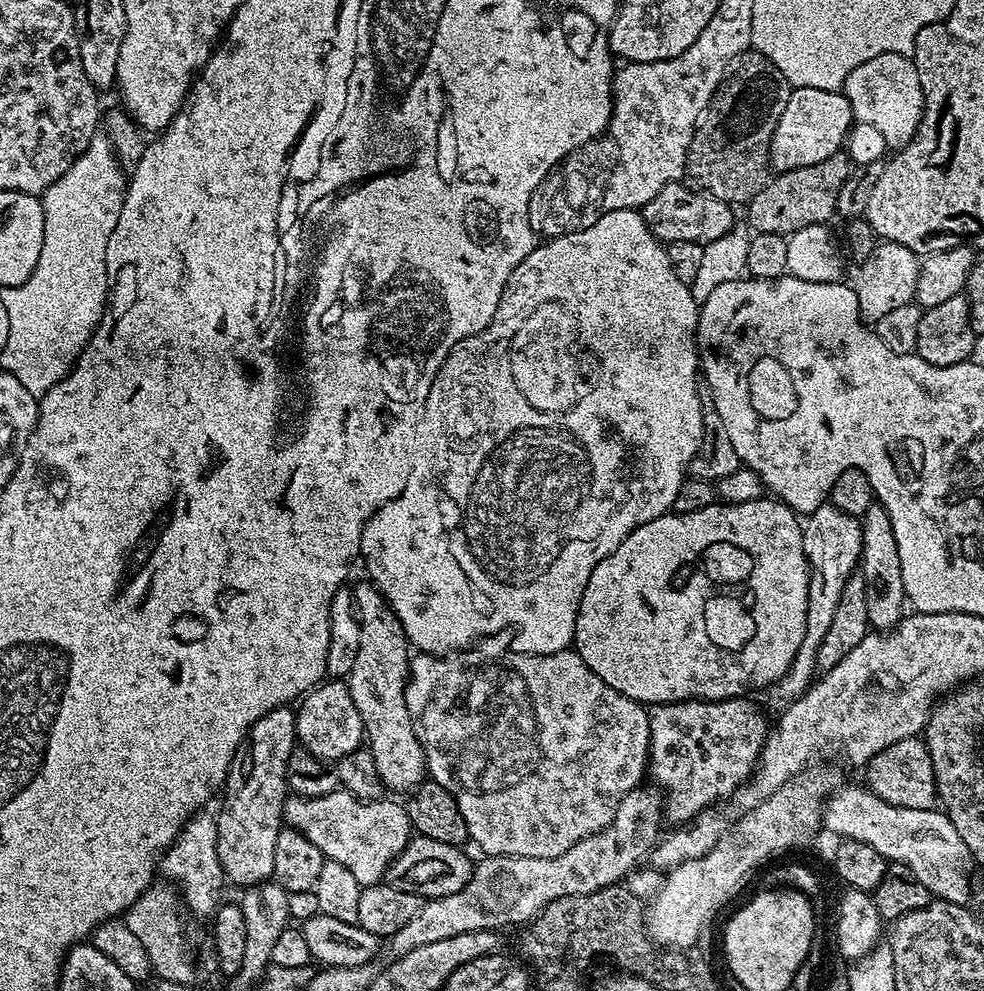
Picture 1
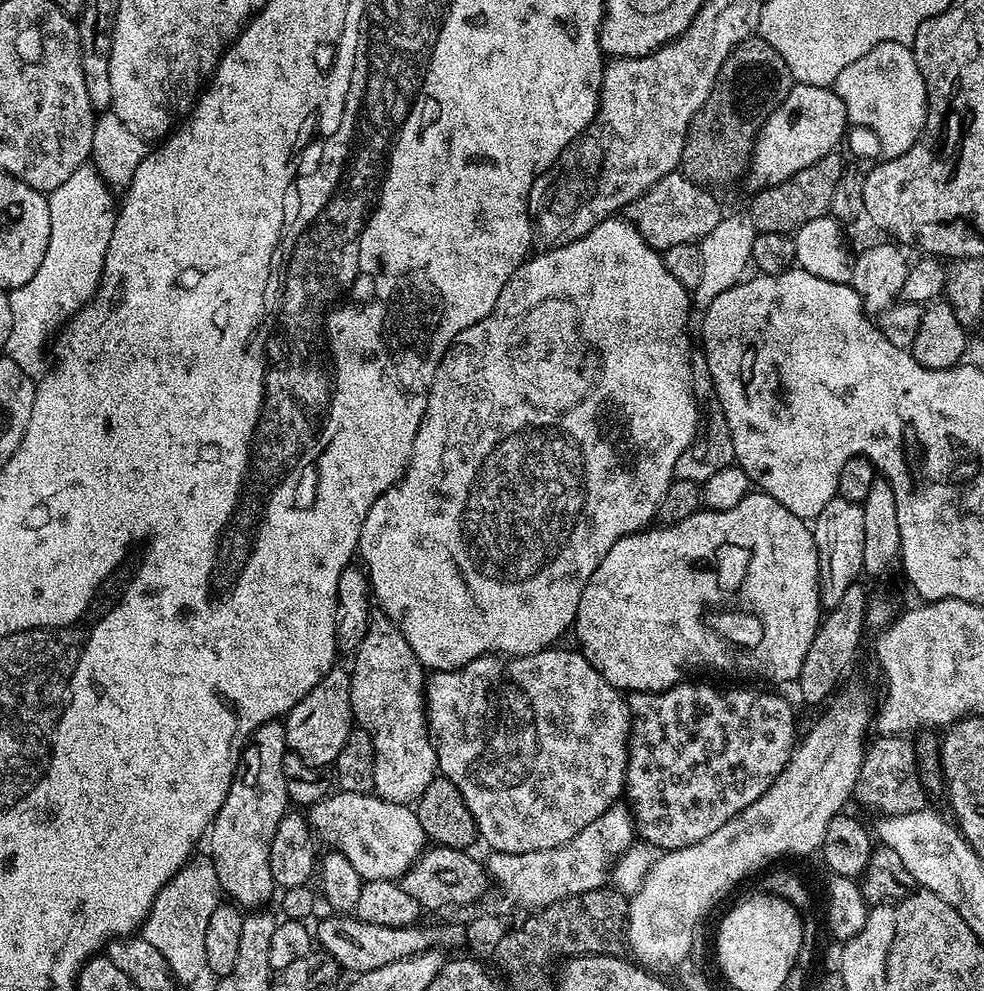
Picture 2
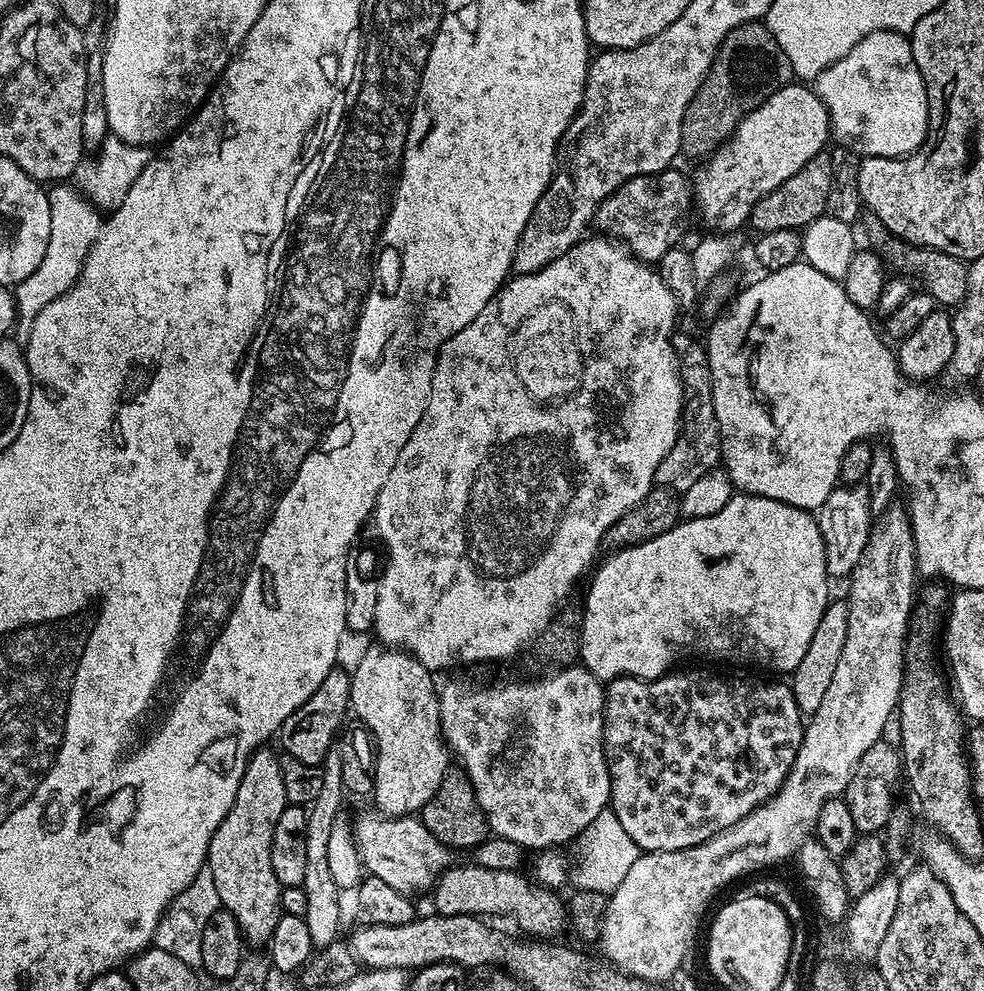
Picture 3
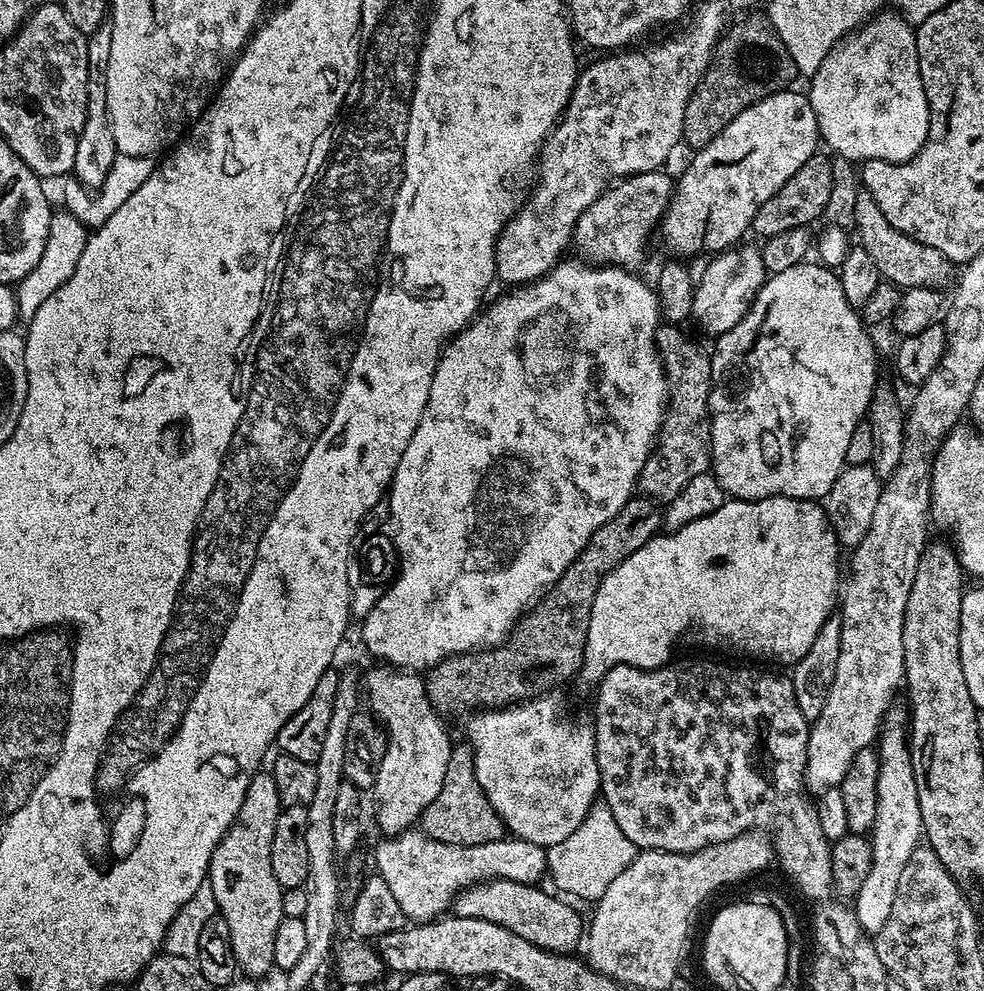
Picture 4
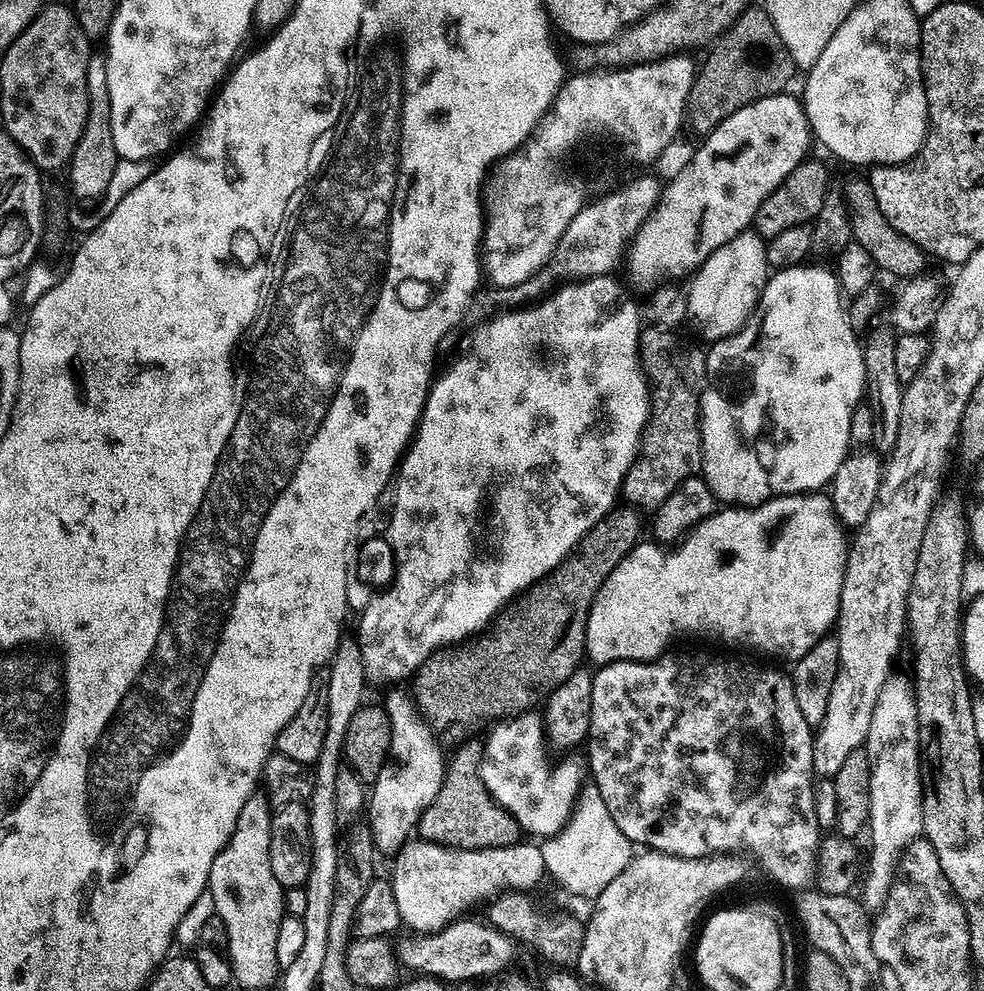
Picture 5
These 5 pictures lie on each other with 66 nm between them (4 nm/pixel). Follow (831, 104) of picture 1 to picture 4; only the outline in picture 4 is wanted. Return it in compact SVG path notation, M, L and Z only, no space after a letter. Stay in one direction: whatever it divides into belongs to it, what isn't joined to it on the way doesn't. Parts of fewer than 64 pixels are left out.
M787 88L775 92L762 102L742 110L742 114L738 114L738 118L734 118L730 126L721 130L704 148L695 149L693 156L696 157L689 162L680 180L678 176L672 200L658 225L658 236L664 239L666 247L692 258L700 253L711 251L716 254L739 245L744 240L743 236L749 235L758 206L762 206L766 198L774 198L774 194L782 190L786 178L793 176L794 170L798 170L798 166L806 163L811 156L817 155L819 148L816 147L822 144L818 118L807 95L803 91L792 91Z

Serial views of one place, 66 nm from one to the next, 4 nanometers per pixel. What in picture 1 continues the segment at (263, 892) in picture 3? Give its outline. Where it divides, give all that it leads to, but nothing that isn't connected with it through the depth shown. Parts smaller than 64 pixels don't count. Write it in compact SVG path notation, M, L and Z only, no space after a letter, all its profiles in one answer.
M285 706L270 710L270 714L262 714L262 718L258 718L258 722L254 722L252 729L244 735L244 740L240 744L240 749L237 750L236 757L232 759L232 766L228 769L228 779L226 781L226 793L228 792L228 797L225 798L224 805L220 808L220 813L215 813L214 816L216 829L218 830L218 856L224 867L225 877L227 877L231 883L233 880L236 884L242 884L241 886L261 884L272 876L272 871L274 870L274 845L278 843L278 834L282 827L284 802L290 795L290 789L288 786L288 759L297 746L296 714L291 707Z

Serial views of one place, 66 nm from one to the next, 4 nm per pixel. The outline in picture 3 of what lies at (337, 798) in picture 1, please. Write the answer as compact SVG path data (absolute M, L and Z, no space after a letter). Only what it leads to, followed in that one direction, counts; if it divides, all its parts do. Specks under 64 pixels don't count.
M360 816L354 820L356 849L364 863L367 875L382 878L382 882L394 886L394 890L405 894L417 894L425 888L431 889L439 875L449 867L449 849L445 848L430 830L426 830L423 819L410 816Z

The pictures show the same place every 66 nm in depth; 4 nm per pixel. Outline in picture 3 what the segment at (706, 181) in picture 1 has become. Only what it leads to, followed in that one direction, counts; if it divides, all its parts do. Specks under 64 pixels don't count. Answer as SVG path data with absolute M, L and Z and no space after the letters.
M753 22L736 28L720 44L718 54L682 118L681 153L703 161L731 140L736 127L772 94L793 83L790 58L778 46L767 23Z

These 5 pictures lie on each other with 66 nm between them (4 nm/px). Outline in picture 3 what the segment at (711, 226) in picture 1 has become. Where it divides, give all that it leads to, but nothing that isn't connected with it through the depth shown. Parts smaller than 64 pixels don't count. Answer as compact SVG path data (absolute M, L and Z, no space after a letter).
M669 166L655 176L628 180L596 208L595 227L601 233L626 242L629 250L642 261L659 262L666 250L677 247L688 224L688 211L694 208L694 188L676 166Z

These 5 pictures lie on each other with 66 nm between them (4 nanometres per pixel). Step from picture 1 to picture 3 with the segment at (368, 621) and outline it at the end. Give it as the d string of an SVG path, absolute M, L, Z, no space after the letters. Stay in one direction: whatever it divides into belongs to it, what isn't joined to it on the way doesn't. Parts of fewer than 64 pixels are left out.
M375 646L360 656L356 669L351 669L352 698L350 708L361 716L372 733L376 745L376 783L374 797L381 813L386 816L410 816L419 813L434 798L438 786L450 771L450 749L440 732L440 697L438 684L432 681L433 673L403 648Z

